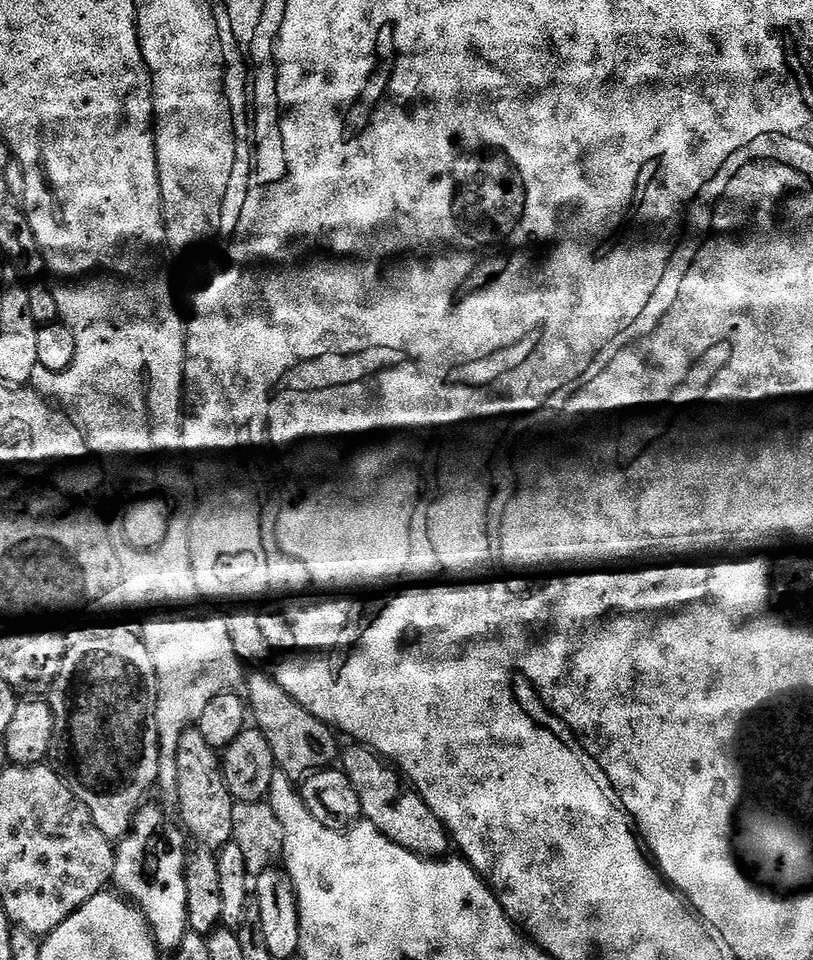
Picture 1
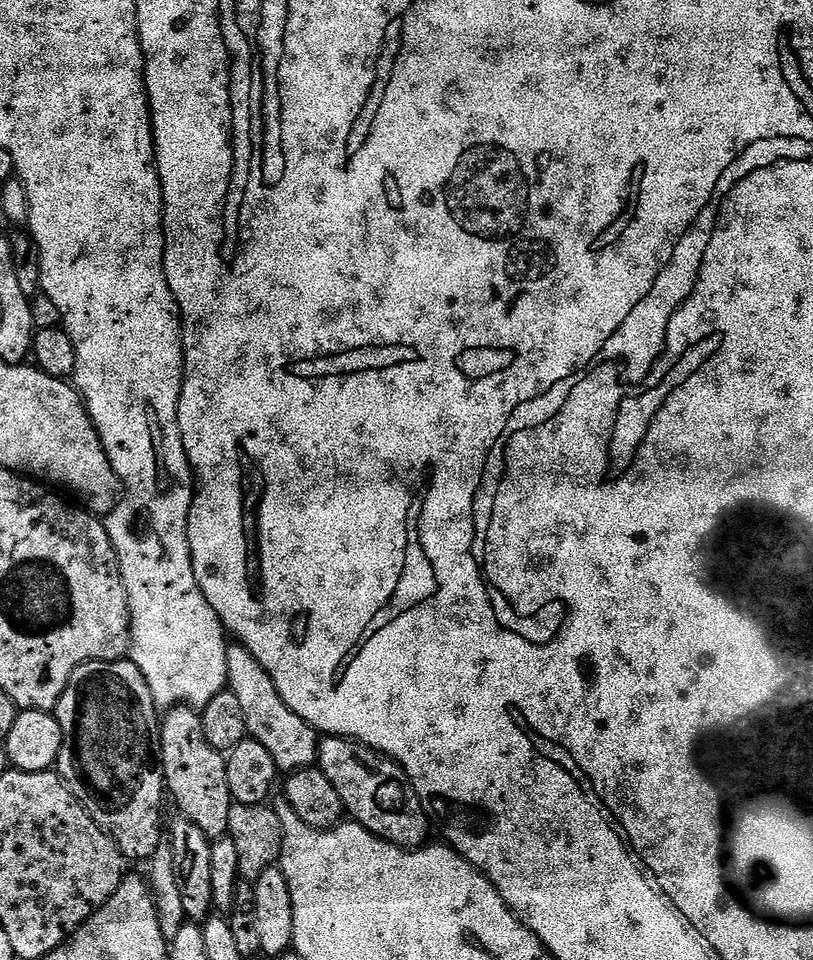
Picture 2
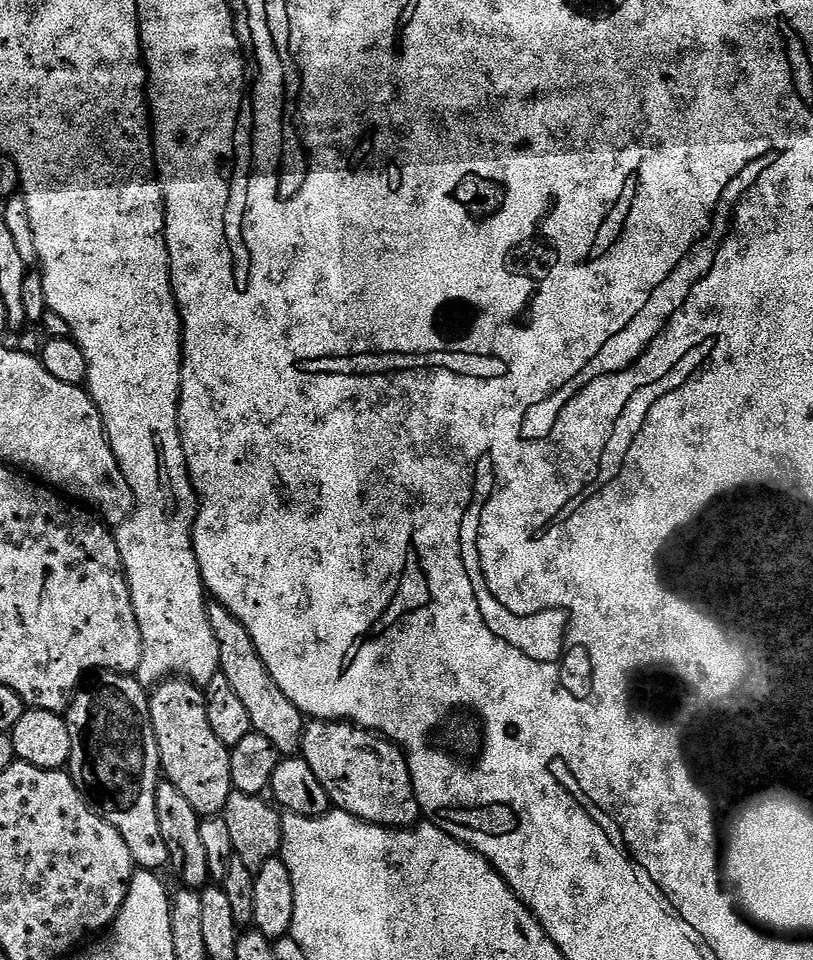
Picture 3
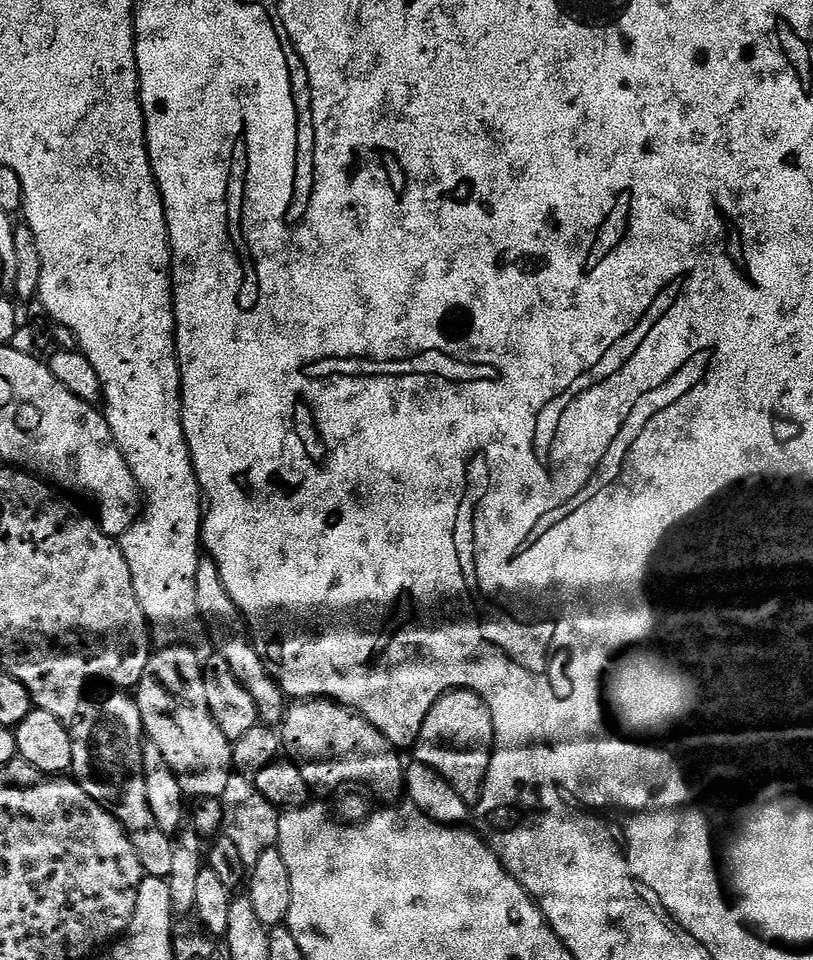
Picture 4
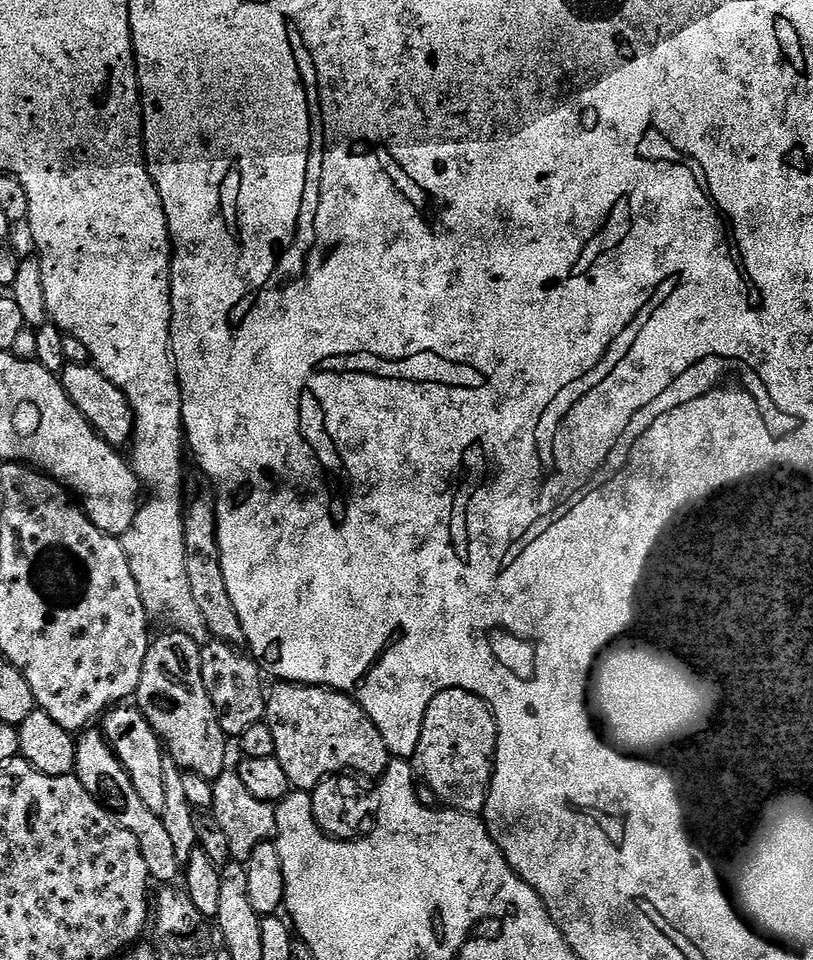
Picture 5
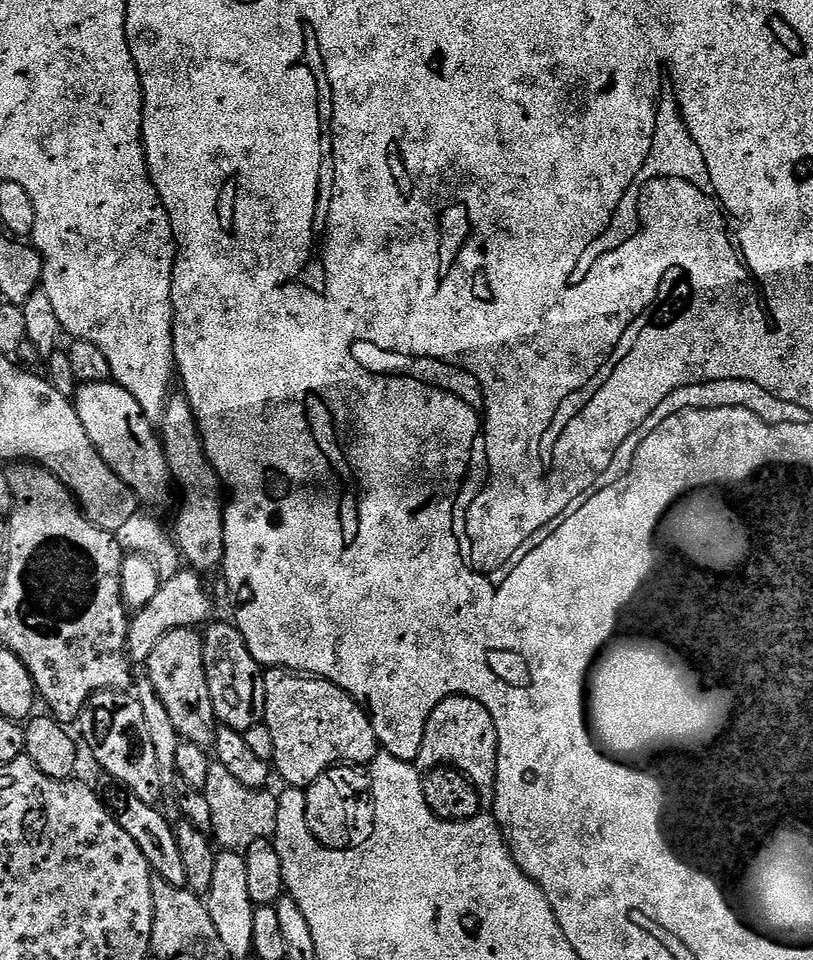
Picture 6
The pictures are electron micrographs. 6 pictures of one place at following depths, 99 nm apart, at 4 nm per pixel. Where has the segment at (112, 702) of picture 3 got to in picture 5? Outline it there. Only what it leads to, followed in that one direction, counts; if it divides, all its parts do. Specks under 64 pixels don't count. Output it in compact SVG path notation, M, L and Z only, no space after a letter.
M88 730L76 740L75 776L86 786L86 790L112 815L119 824L134 838L138 838L138 850L142 850L142 858L146 858L146 870L157 885L168 886L179 881L182 876L182 861L174 850L174 841L164 825L163 815L138 798L138 790L134 790L134 782L126 772L112 745L108 743L103 731Z

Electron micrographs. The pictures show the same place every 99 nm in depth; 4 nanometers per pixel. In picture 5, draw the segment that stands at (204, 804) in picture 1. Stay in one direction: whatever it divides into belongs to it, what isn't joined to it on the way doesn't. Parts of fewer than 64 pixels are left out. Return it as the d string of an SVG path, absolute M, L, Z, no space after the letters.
M168 630L165 636L160 636L148 645L146 662L142 666L142 682L138 682L138 690L134 697L135 707L148 719L150 726L160 737L170 758L184 772L202 774L202 778L217 780L229 767L228 744L229 737L224 735L220 725L220 715L216 712L214 702L210 702L210 694L202 682L201 645L194 642L185 632Z

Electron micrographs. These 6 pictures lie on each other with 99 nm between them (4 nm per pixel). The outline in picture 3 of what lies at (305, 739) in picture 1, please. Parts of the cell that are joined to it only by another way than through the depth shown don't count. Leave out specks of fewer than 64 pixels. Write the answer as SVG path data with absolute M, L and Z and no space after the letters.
M215 602L208 605L208 617L210 630L214 630L214 638L218 638L219 675L224 676L226 682L230 682L230 686L244 703L246 711L250 714L252 731L262 734L262 738L267 738L274 750L280 752L281 757L295 757L304 737L304 713L298 706L294 706L294 702L290 702L290 698L286 698L286 694L282 694L278 682L274 682L270 670L266 670L266 662L262 662L254 646L254 638L250 638L246 626L242 626L242 622L238 622L238 618L230 614L230 610Z

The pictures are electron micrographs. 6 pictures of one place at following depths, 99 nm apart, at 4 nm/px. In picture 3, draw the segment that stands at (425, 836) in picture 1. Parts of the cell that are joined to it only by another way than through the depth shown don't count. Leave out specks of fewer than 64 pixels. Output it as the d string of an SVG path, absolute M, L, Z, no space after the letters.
M312 720L304 725L299 755L310 766L310 770L314 770L318 782L322 782L322 787L326 790L329 801L339 811L349 812L352 816L357 816L368 824L376 824L380 828L403 830L413 827L421 819L422 813L418 798L414 794L407 755L383 736L342 720Z

